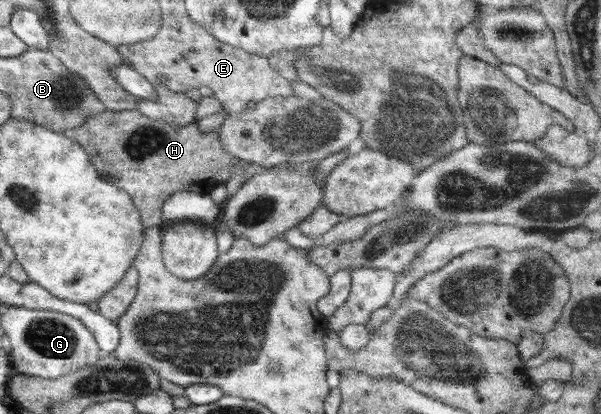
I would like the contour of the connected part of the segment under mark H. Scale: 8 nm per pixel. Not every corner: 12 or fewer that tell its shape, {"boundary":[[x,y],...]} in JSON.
{"boundary":[[106,109],[66,130],[145,228],[244,162],[220,128]]}

